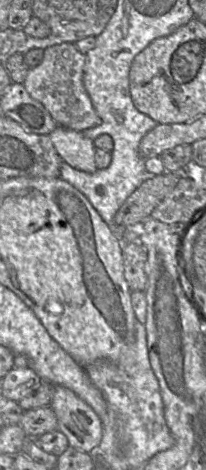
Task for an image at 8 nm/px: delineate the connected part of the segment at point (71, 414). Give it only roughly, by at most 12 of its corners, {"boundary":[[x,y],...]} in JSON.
{"boundary":[[54,386],[49,407],[70,447],[95,454],[102,421],[75,392]]}

